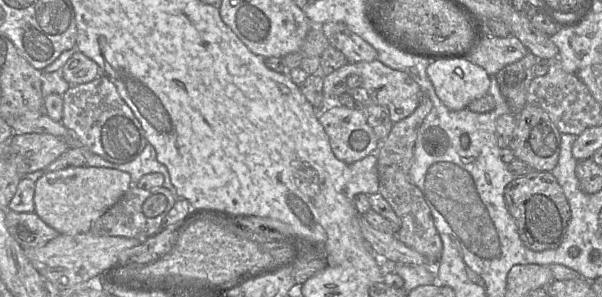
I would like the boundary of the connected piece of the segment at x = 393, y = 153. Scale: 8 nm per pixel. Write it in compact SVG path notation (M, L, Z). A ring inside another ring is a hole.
M423 95L418 107L410 116L393 123L389 135L380 143L377 170L379 193L391 205L400 220L397 237L408 247L426 257L429 264L435 265L441 258L443 244L422 192L412 183L409 177L417 134L431 109L432 101L429 97Z

